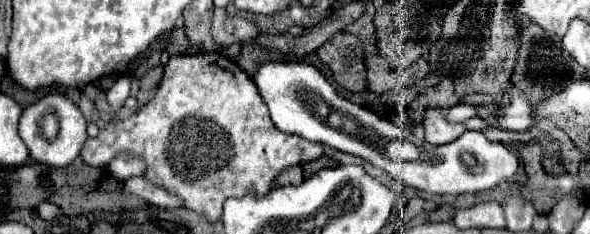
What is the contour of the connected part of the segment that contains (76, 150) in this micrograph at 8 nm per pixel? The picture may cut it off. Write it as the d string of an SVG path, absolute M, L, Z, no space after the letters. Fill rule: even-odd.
M50 91L40 101L28 105L22 111L22 117L20 117L20 123L18 123L18 133L20 133L22 141L26 143L26 147L30 151L30 157L34 161L38 161L38 163L52 165L52 167L70 165L80 155L80 149L82 149L84 141L88 139L88 135L86 135L86 119L80 113L80 107L60 91ZM48 113L52 113L58 119L58 135L54 139L46 139L42 135L42 129L40 129L40 123L44 119L44 115L48 115Z

